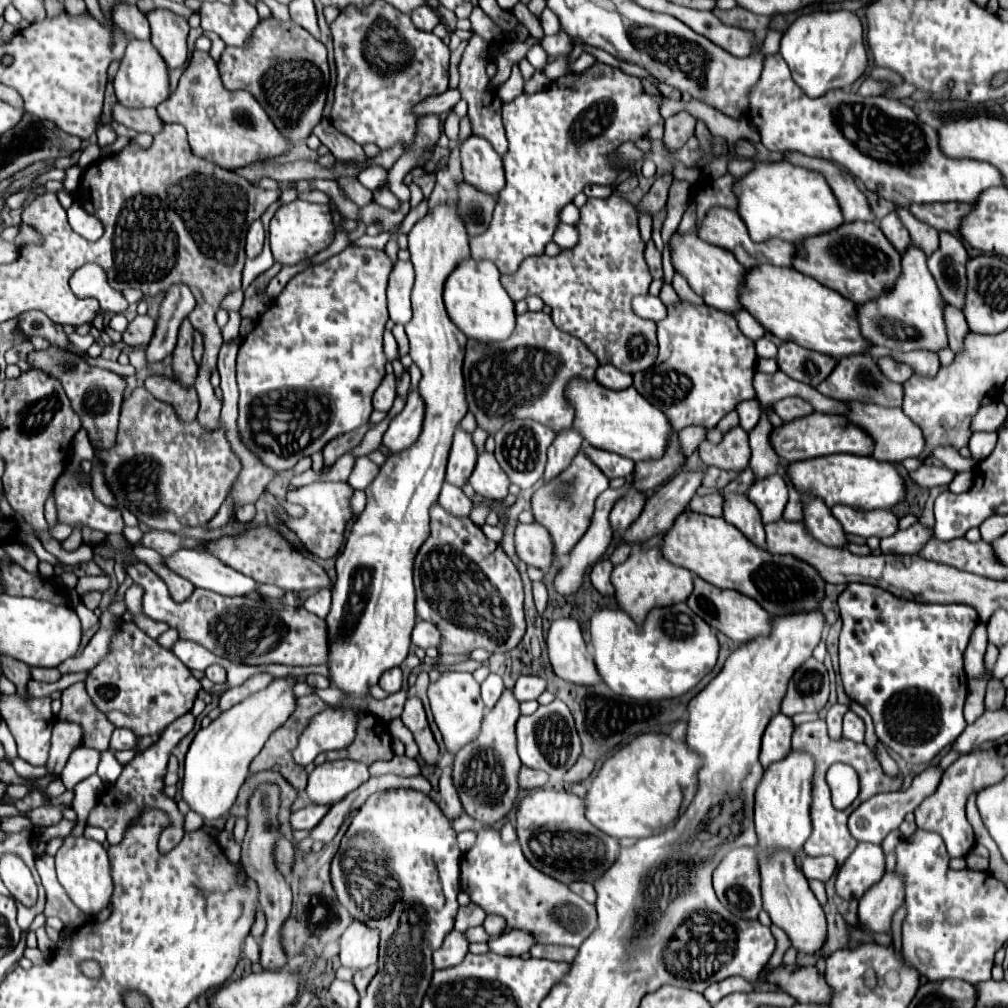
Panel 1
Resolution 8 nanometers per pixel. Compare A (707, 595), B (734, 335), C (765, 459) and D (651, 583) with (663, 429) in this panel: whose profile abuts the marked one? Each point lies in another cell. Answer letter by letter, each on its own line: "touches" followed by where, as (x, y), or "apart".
A: apart
B: touches (654, 406)
C: apart
D: apart

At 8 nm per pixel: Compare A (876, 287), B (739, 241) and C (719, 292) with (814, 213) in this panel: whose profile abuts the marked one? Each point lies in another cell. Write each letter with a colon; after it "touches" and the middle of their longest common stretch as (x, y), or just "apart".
A: touches (818, 234)
B: touches (755, 240)
C: apart

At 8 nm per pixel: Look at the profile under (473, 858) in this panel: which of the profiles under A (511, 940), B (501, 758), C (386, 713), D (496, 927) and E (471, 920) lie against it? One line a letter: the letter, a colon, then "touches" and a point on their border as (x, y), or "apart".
A: touches (525, 930)
B: touches (487, 826)
C: apart
D: touches (500, 916)
E: touches (479, 906)

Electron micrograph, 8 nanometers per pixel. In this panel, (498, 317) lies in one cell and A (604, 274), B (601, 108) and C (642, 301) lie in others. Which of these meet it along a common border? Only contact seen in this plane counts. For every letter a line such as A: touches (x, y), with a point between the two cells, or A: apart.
A: touches (505, 290)
B: touches (488, 260)
C: apart

